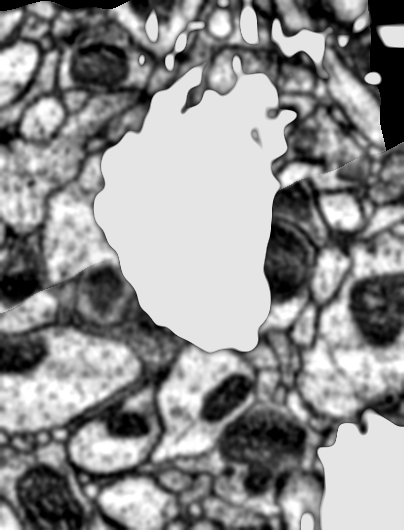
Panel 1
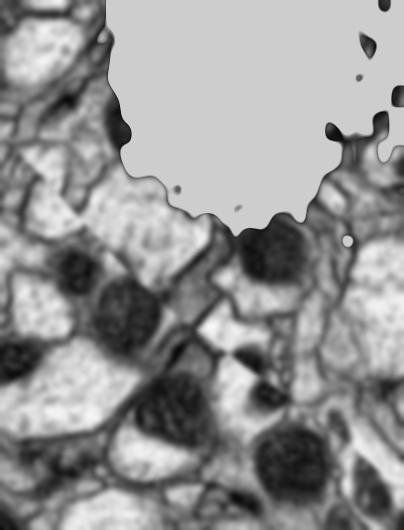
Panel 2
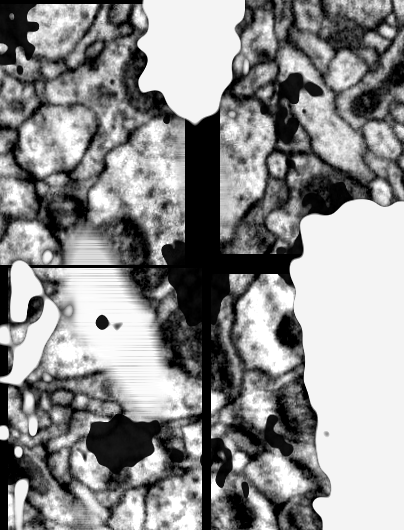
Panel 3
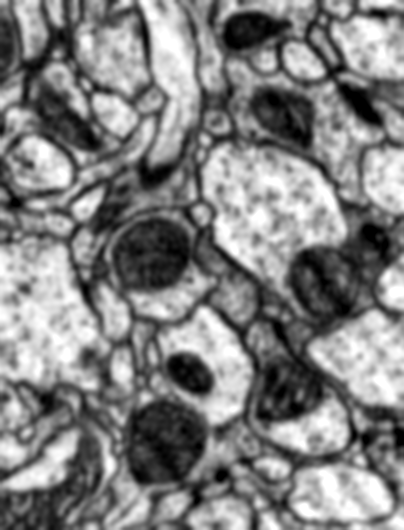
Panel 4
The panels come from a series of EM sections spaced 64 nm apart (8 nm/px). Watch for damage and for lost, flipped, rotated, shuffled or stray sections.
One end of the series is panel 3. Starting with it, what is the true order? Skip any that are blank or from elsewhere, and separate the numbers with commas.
3, 2, 4, 1

